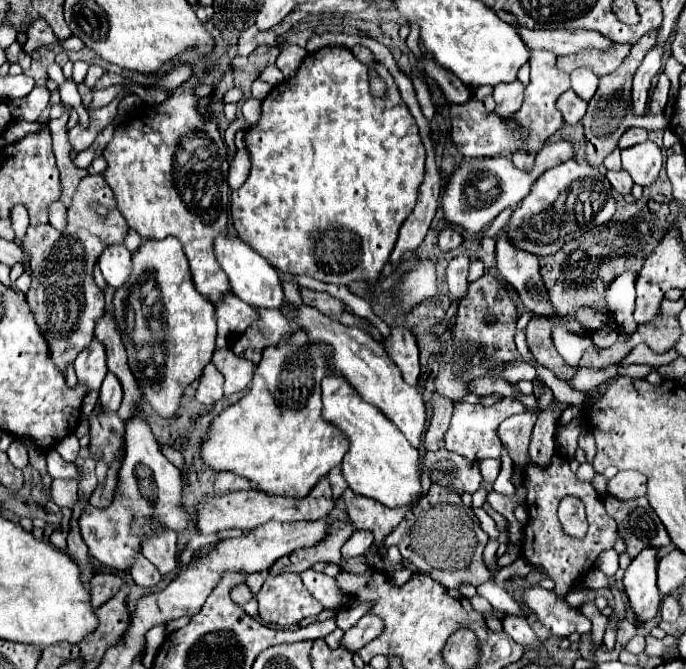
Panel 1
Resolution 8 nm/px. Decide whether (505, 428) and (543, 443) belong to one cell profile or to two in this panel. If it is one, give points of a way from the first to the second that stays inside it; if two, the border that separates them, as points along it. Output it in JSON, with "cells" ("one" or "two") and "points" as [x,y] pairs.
{"cells":"two","points":[[529,460],[528,449],[530,439],[534,430],[534,425],[536,424],[537,418],[539,417],[540,411]]}

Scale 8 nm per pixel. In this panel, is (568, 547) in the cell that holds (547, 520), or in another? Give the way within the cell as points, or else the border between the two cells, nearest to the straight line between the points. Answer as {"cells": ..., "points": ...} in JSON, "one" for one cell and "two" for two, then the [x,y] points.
{"cells":"one","points":[[557,536]]}

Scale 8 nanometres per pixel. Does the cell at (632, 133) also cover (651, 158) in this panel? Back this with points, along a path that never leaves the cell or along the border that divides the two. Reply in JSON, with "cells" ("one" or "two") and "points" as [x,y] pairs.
{"cells":"two","points":[[622,149],[630,148],[631,146],[636,146],[641,142],[646,142],[648,139]]}

